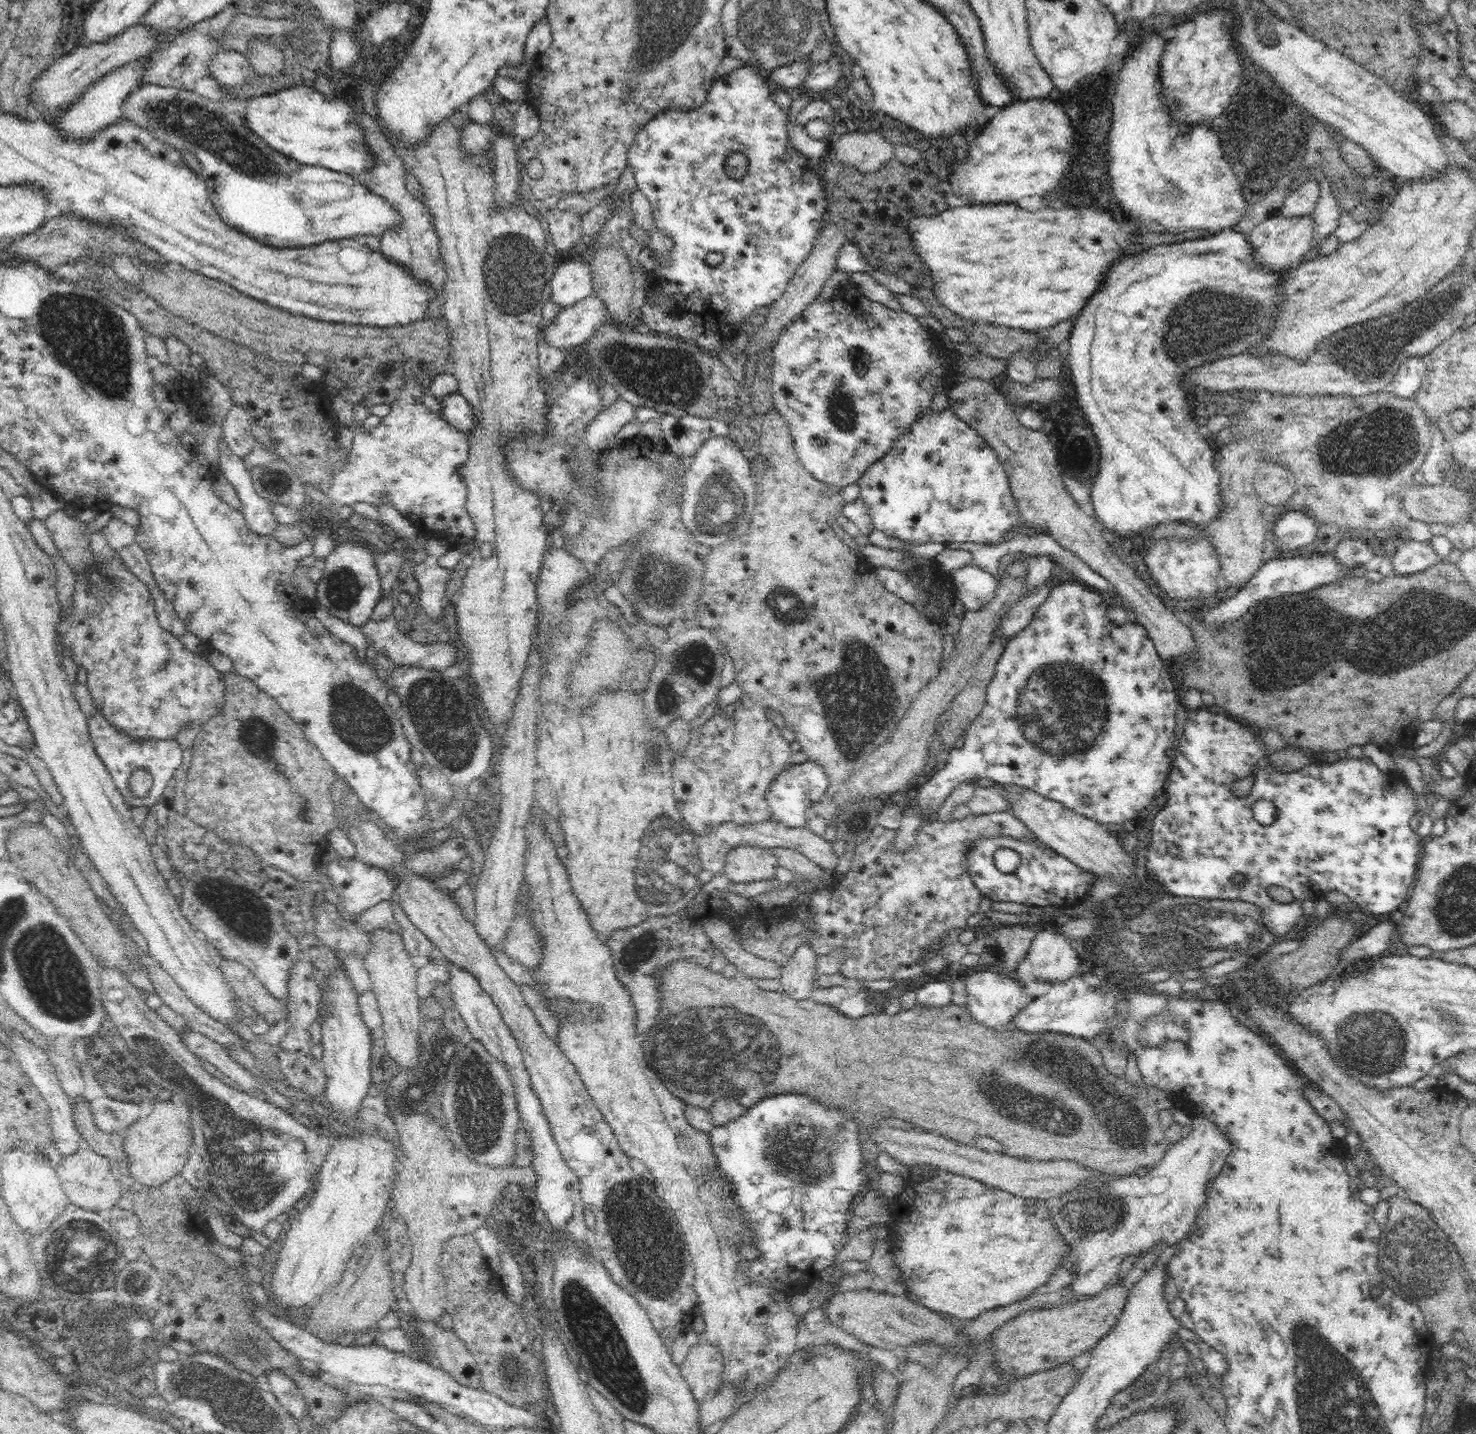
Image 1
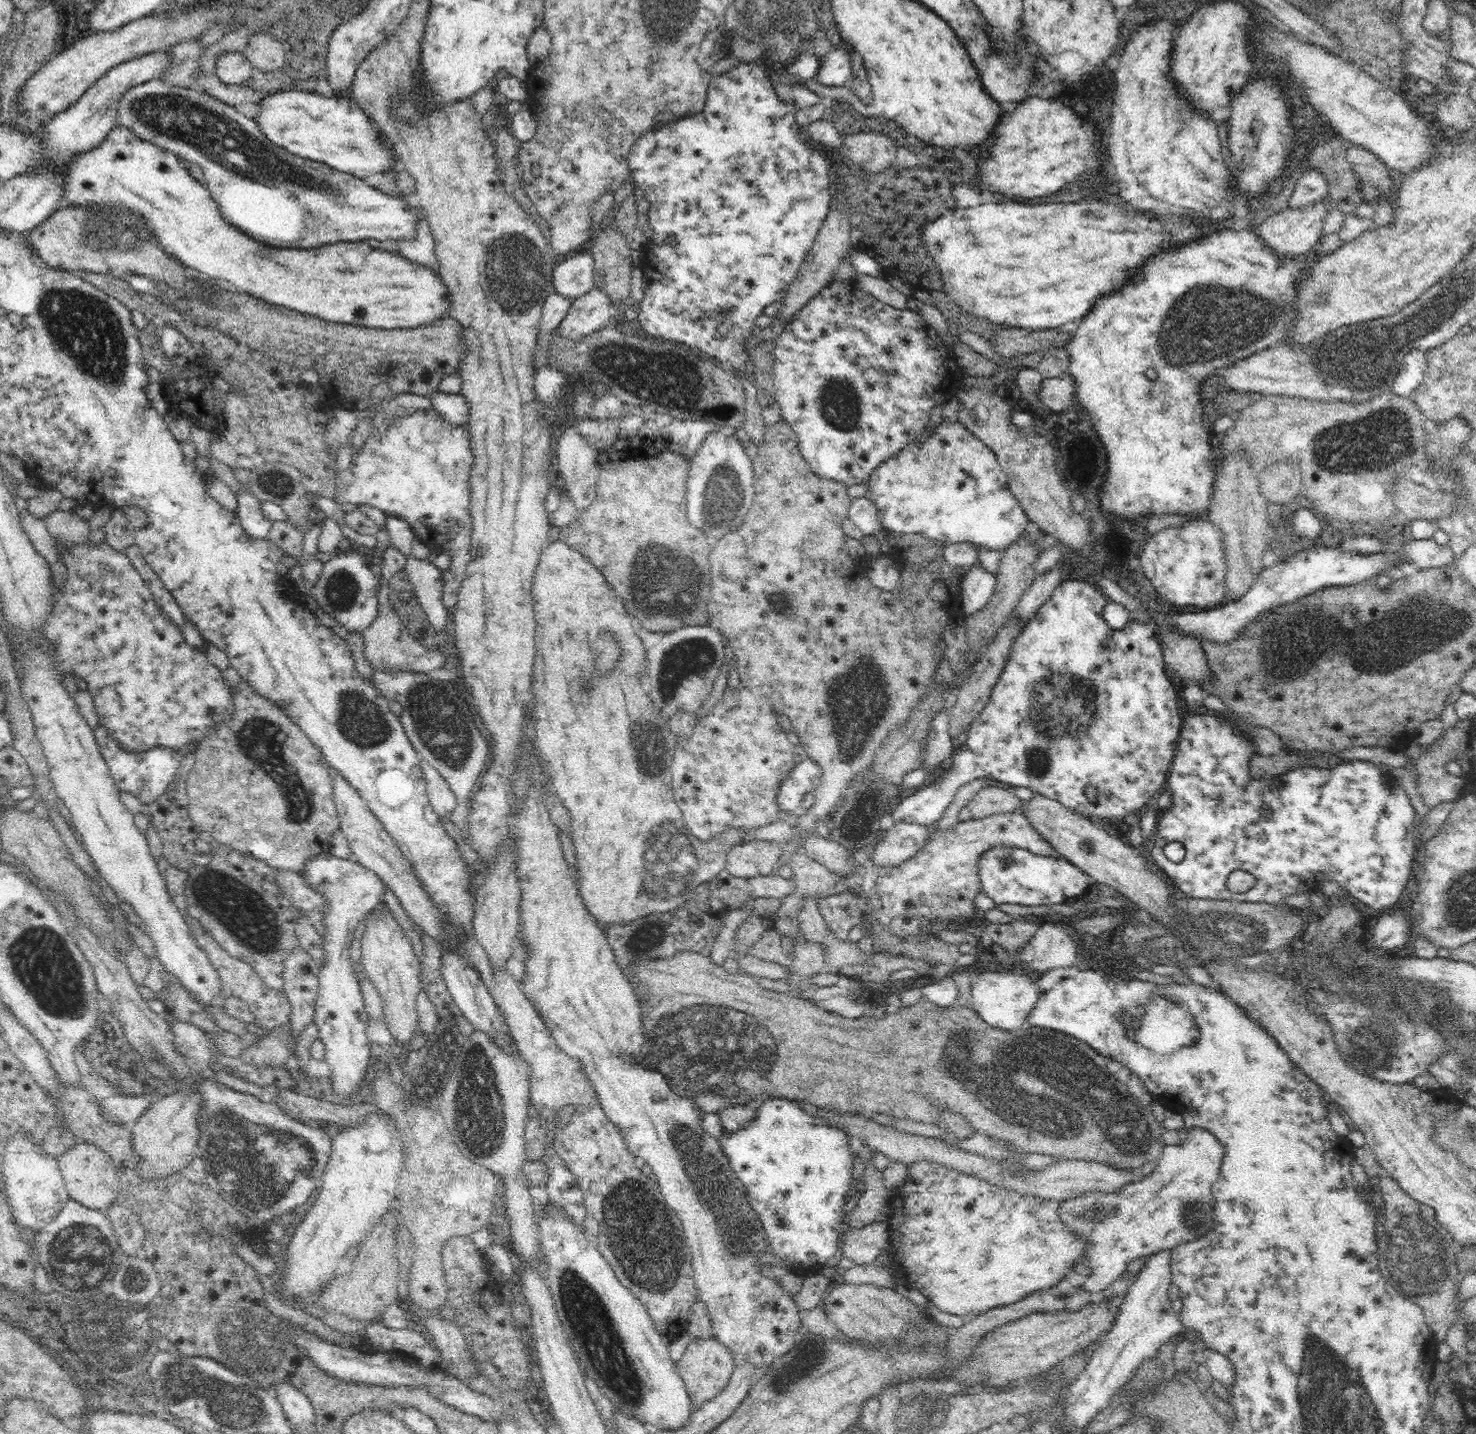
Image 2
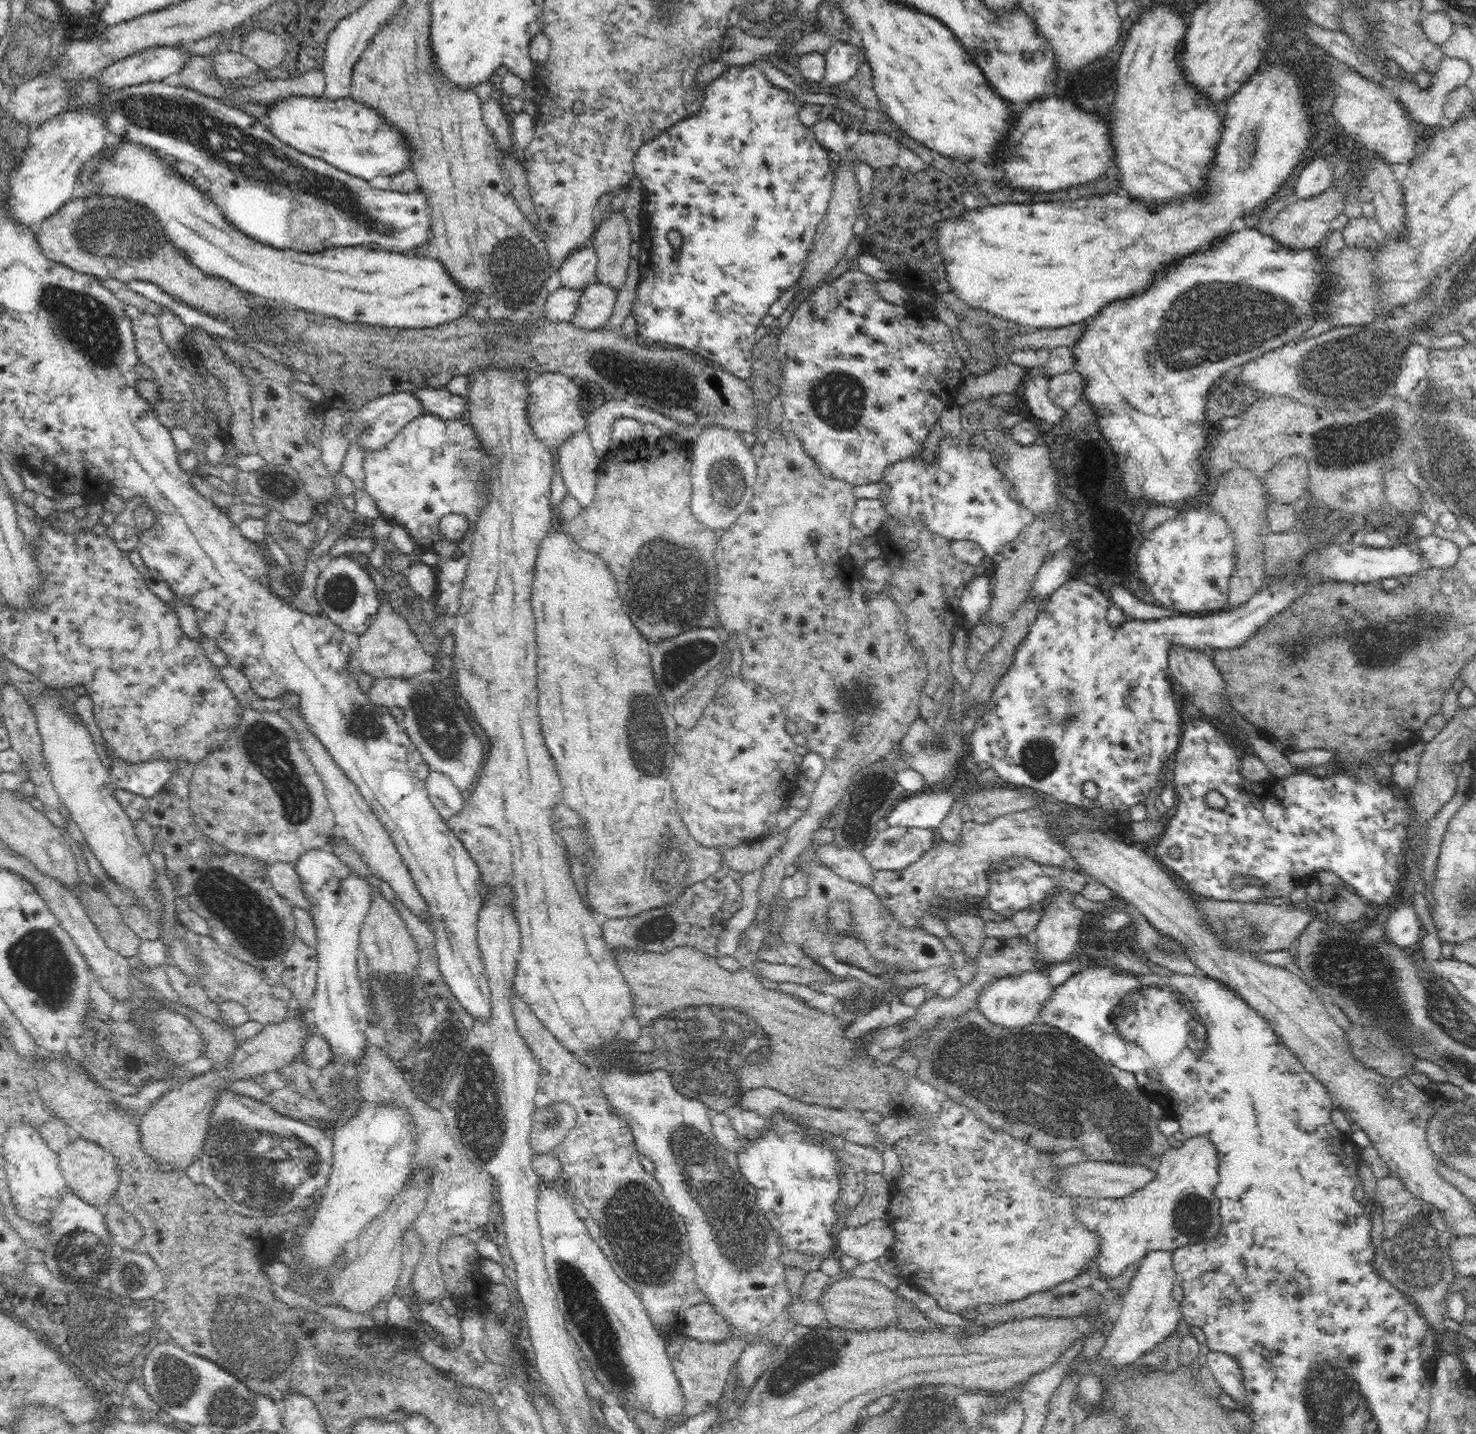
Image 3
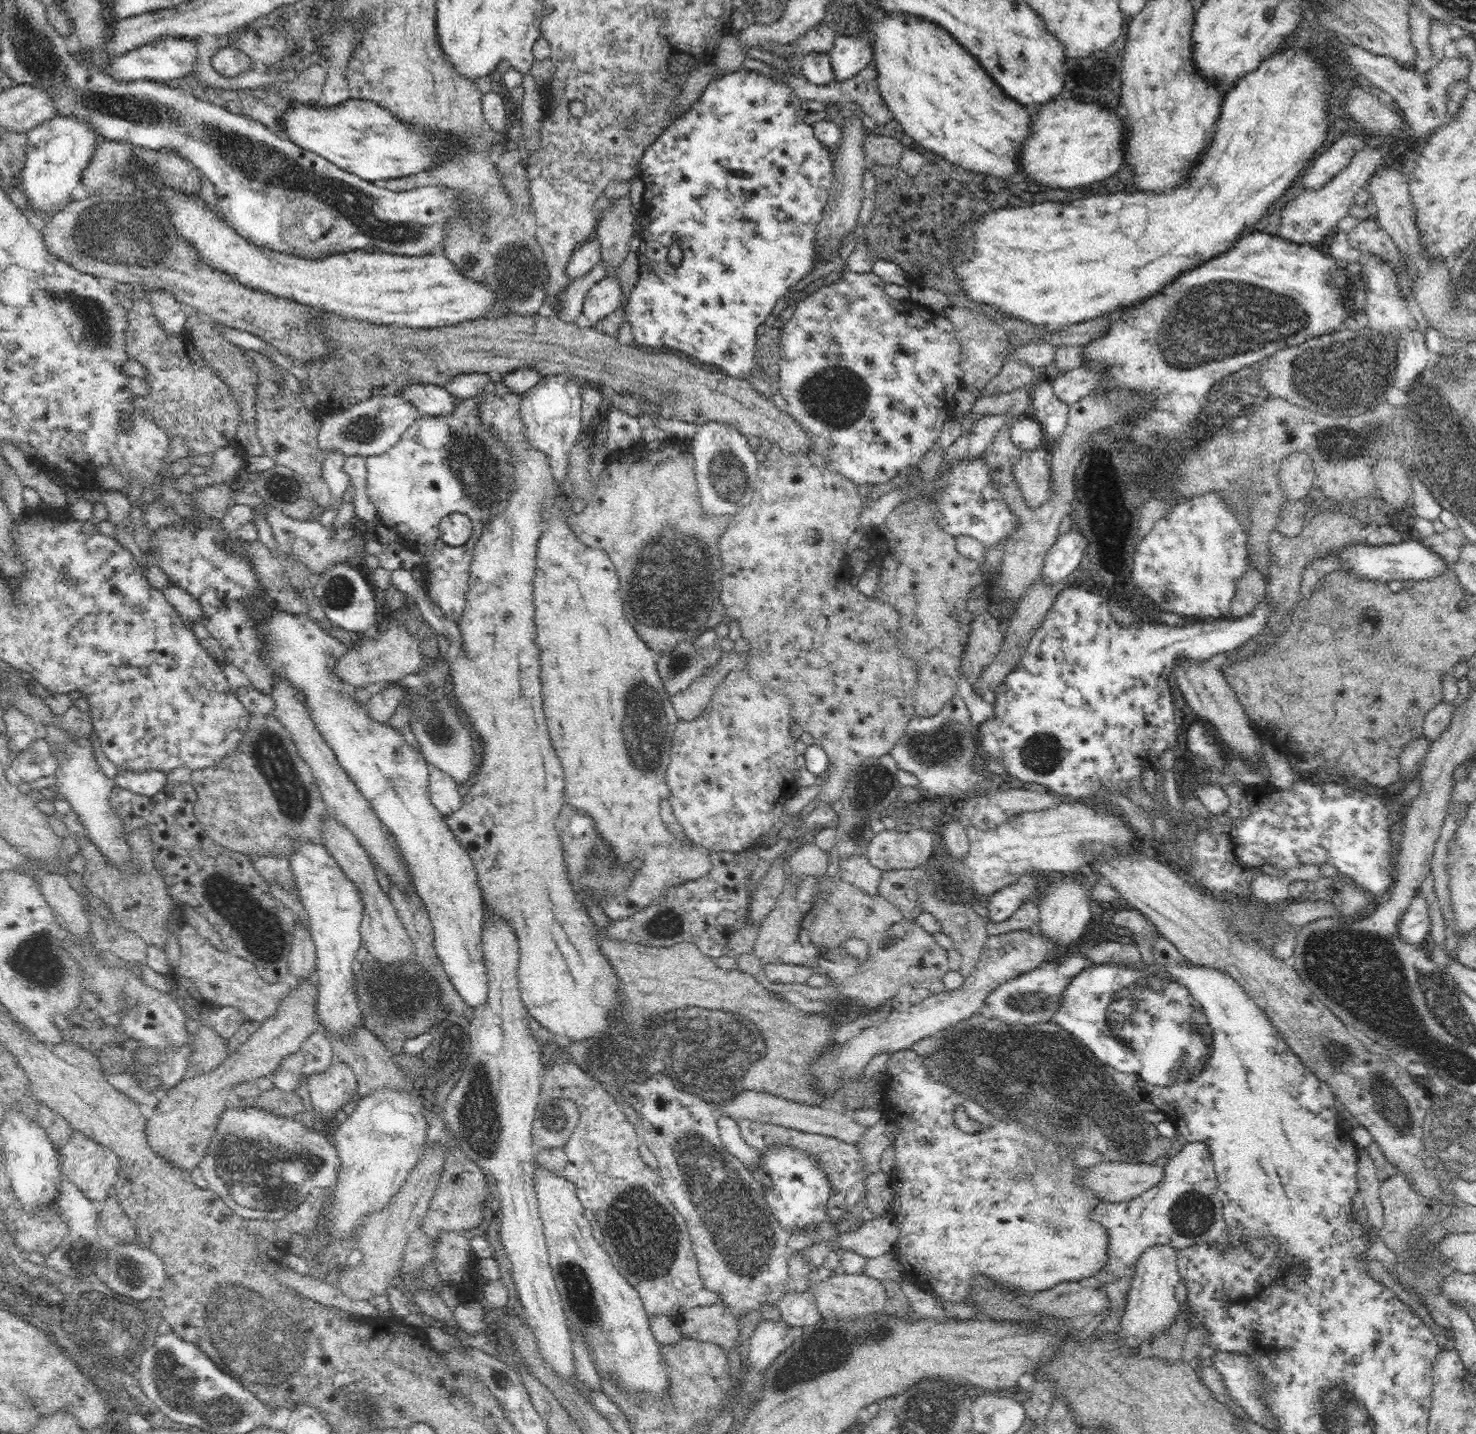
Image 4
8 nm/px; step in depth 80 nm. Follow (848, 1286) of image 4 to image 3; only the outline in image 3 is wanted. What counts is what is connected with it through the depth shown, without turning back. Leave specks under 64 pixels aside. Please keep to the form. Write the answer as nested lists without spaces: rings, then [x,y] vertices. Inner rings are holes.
[[[850,1277],[838,1280],[828,1286],[818,1301],[831,1326],[849,1328],[858,1332],[864,1328],[876,1330],[876,1328],[884,1328],[884,1326],[893,1326],[898,1322],[896,1306],[899,1299],[897,1294],[874,1279]]]

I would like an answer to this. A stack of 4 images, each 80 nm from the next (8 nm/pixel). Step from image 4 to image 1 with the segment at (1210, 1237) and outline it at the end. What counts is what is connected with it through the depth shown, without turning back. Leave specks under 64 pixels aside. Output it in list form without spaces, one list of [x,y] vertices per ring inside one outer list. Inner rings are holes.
[[[1198,1113],[1185,1130],[1184,1136],[1176,1144],[1171,1144],[1162,1160],[1144,1176],[1096,1177],[1091,1181],[1080,1182],[1076,1188],[1048,1202],[1053,1225],[1071,1248],[1069,1256],[1075,1256],[1072,1293],[1076,1298],[1092,1297],[1118,1283],[1120,1264],[1126,1256],[1150,1252],[1150,1248],[1160,1240],[1166,1242],[1167,1246],[1174,1246],[1188,1237],[1192,1229],[1196,1232],[1197,1218],[1208,1200],[1206,1184],[1220,1174],[1230,1154],[1230,1140],[1224,1136],[1224,1132],[1210,1121],[1208,1115]]]

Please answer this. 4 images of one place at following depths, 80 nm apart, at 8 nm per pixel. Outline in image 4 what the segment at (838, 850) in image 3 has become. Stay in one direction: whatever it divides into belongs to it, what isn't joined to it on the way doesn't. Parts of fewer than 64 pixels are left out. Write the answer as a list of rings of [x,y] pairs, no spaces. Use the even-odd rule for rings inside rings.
[[[864,854],[850,855],[840,861],[844,878],[868,895],[878,895],[881,870],[872,866]]]

